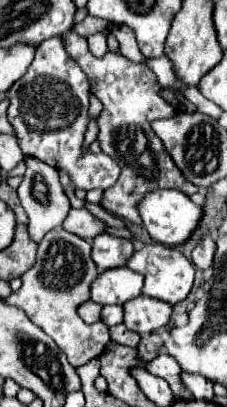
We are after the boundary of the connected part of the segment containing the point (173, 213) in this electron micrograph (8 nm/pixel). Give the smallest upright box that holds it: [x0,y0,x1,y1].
[139,190,203,246]

